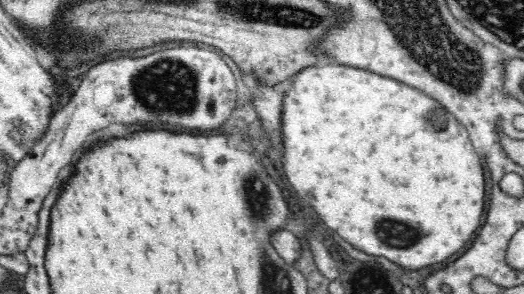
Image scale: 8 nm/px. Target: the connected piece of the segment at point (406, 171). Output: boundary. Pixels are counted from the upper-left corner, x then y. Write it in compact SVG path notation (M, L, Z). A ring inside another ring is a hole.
M338 62L325 66L310 65L296 73L291 85L282 92L280 112L280 138L282 138L282 164L288 180L300 194L300 198L318 214L318 218L344 238L356 250L362 250L368 256L384 256L396 262L402 268L424 268L437 262L444 262L450 254L464 250L466 242L472 240L474 232L480 228L484 214L484 172L464 124L458 123L452 114L446 114L441 104L426 96L424 92L400 84L398 80L380 76L363 68L351 67Z

